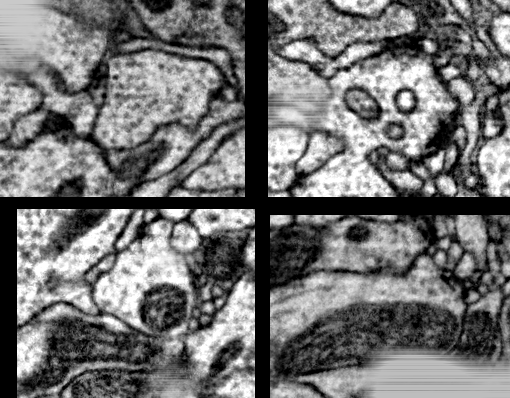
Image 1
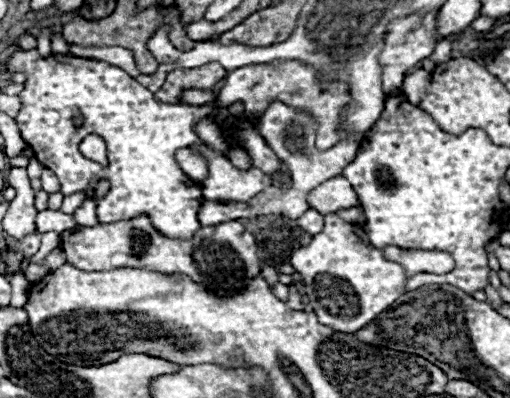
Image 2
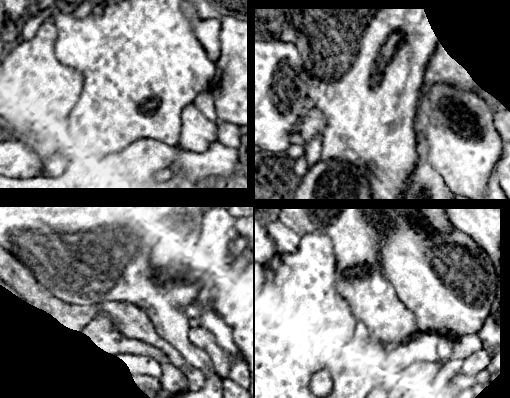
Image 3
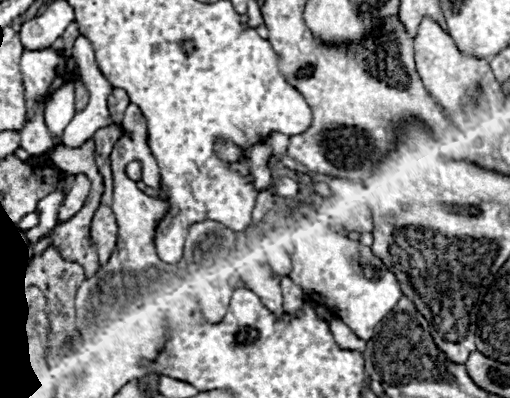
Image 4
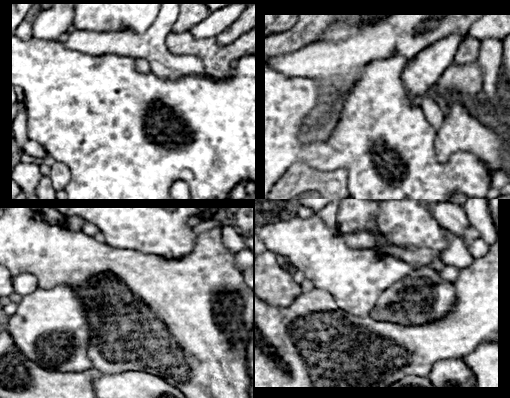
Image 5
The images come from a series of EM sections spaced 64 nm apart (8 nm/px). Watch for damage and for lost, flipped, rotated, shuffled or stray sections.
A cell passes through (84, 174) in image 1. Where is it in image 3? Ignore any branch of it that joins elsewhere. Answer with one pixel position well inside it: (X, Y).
(143, 63)

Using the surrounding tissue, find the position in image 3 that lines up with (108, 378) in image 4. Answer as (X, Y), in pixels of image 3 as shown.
(46, 214)

